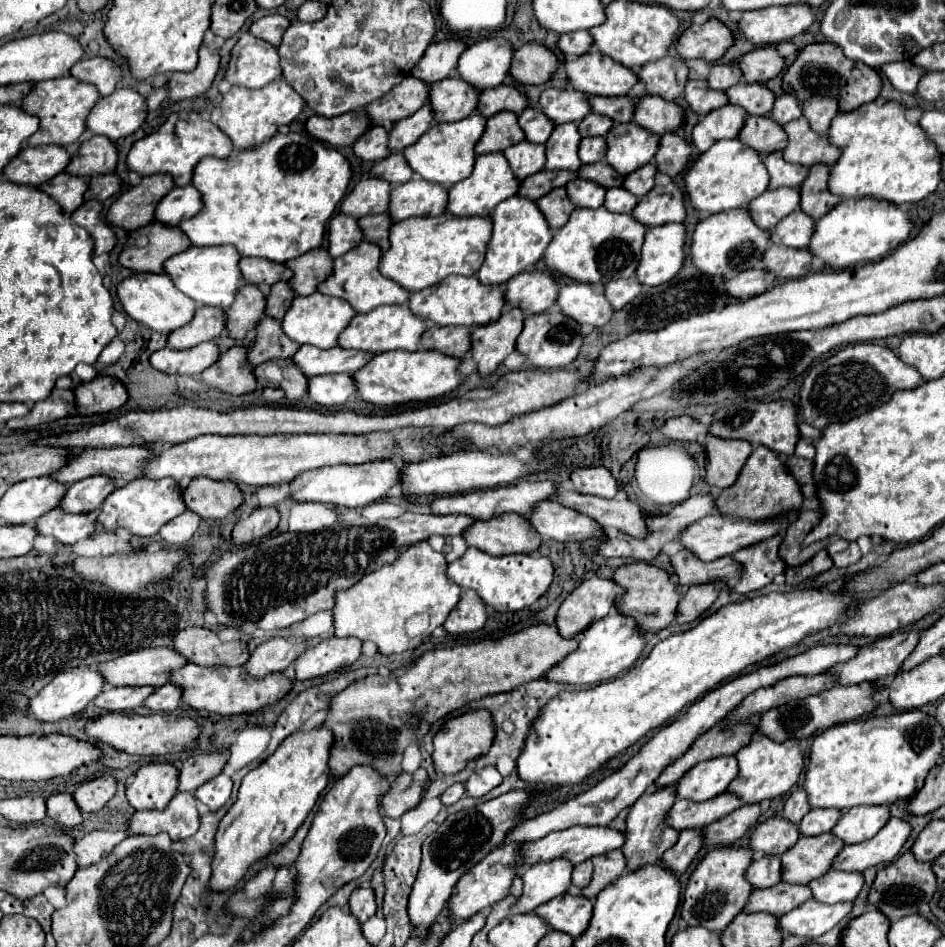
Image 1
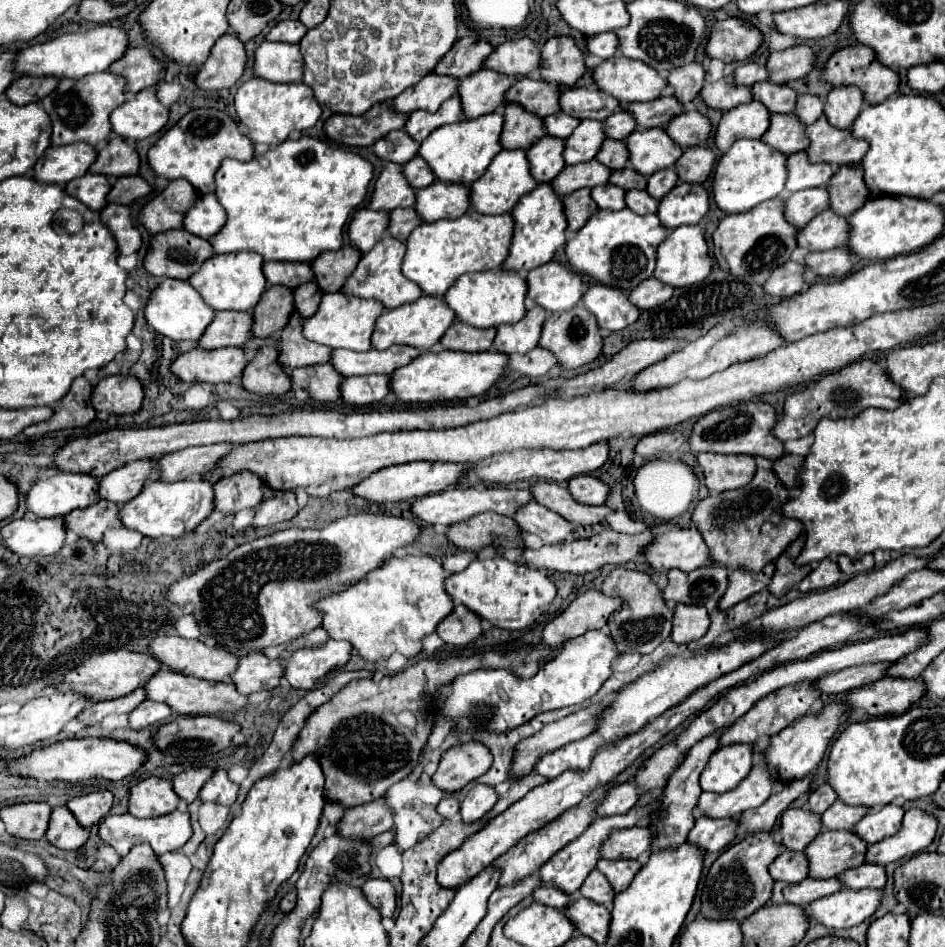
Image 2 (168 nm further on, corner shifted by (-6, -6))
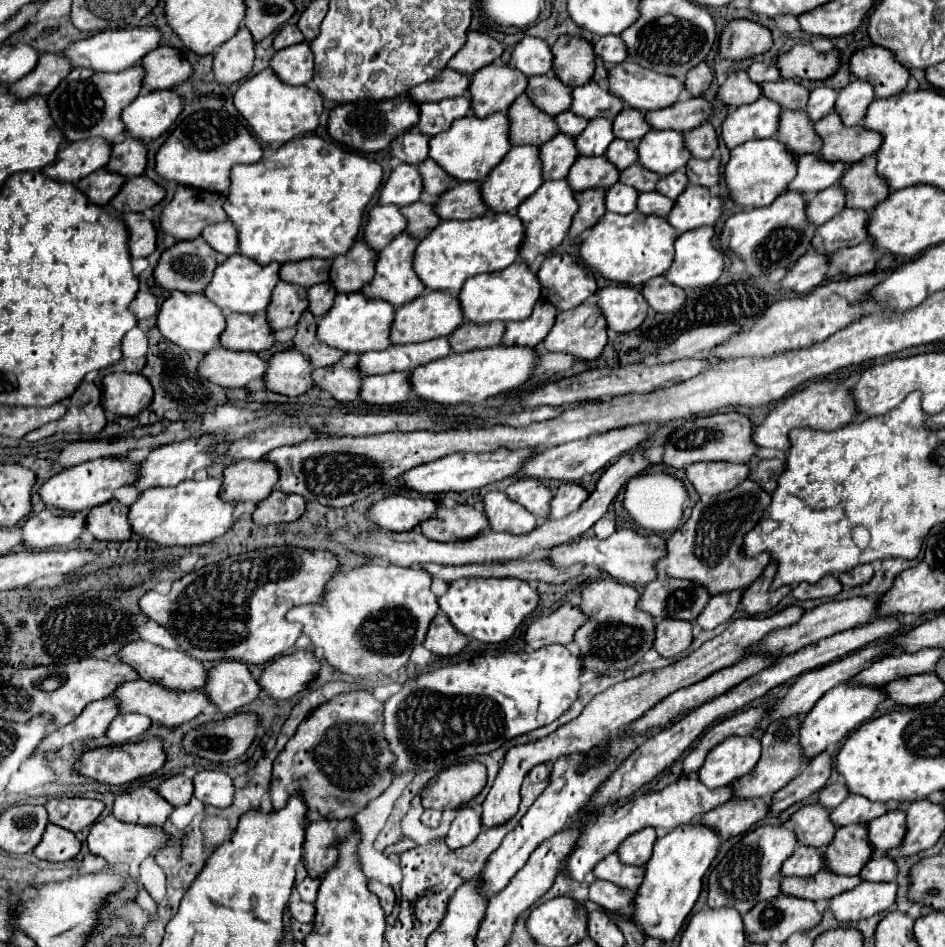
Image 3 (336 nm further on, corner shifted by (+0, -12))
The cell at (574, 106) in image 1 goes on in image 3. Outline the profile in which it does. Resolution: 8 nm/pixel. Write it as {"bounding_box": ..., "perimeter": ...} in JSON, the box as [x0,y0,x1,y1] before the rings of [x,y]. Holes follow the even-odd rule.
{"bounding_box":[570,80,624,120],"perimeter":[[[592,80],[580,88],[574,88],[572,96],[574,96],[574,100],[572,100],[570,110],[578,116],[588,118],[588,120],[596,118],[596,116],[604,116],[604,118],[614,120],[616,114],[624,108],[622,98],[616,98],[612,92],[602,90]]]}

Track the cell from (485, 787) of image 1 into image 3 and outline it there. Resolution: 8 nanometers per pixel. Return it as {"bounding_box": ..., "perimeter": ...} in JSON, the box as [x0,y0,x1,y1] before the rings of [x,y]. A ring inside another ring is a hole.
{"bounding_box":[446,806,482,850],"perimeter":[[[464,806],[464,808],[460,808],[460,814],[456,816],[456,820],[450,826],[450,832],[446,836],[446,844],[452,850],[464,848],[470,842],[474,842],[474,838],[480,834],[480,830],[482,830],[480,816],[474,810],[470,810],[468,806]]]}

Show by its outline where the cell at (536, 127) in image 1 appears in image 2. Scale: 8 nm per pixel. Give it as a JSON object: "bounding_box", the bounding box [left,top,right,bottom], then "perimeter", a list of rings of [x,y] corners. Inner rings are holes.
{"bounding_box":[544,112,580,138],"perimeter":[[[556,112],[556,114],[550,114],[544,118],[544,128],[550,136],[554,138],[566,138],[570,136],[570,132],[578,126],[580,122],[564,112]]]}

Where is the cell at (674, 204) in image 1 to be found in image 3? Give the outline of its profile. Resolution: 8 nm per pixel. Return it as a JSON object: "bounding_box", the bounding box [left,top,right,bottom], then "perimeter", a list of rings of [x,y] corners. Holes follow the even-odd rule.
{"bounding_box":[668,184,724,230],"perimeter":[[[690,184],[680,198],[676,200],[676,206],[668,214],[668,222],[678,230],[694,230],[700,226],[714,226],[722,214],[724,198],[718,194],[712,194],[712,190],[704,186]]]}

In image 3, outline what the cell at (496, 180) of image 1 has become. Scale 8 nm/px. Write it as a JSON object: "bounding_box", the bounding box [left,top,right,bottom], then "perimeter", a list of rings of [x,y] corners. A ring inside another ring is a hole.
{"bounding_box":[482,146,542,212],"perimeter":[[[512,146],[512,150],[504,156],[504,160],[492,170],[482,184],[482,196],[486,206],[492,212],[512,212],[518,208],[528,196],[532,196],[542,186],[542,160],[538,146]]]}

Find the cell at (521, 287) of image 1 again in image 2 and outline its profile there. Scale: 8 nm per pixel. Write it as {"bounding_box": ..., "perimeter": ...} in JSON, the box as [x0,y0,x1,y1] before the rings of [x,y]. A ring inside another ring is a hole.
{"bounding_box":[528,262,582,312],"perimeter":[[[548,262],[528,272],[528,298],[546,312],[566,312],[582,298],[582,280],[570,268]]]}

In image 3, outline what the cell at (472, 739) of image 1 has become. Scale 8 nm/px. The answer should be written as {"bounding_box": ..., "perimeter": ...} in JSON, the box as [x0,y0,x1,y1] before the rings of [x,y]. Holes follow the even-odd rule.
{"bounding_box":[422,762,486,808],"perimeter":[[[466,762],[440,772],[422,790],[424,808],[462,808],[486,786],[486,770],[478,762]]]}

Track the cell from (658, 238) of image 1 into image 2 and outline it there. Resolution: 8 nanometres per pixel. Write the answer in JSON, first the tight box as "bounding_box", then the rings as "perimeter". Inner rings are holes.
{"bounding_box":[654,224,712,288],"perimeter":[[[698,224],[696,226],[678,226],[658,246],[654,278],[662,280],[664,284],[670,284],[674,288],[692,286],[692,284],[702,282],[708,276],[710,270],[712,270],[712,260],[708,256],[708,244],[706,244],[706,238],[704,238],[704,228],[698,226]]]}

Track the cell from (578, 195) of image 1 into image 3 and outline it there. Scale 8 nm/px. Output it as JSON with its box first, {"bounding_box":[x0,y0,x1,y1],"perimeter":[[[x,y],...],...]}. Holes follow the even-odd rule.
{"bounding_box":[606,182,638,214],"perimeter":[[[618,182],[606,192],[606,208],[616,214],[630,214],[636,210],[636,198],[638,192],[634,188]]]}

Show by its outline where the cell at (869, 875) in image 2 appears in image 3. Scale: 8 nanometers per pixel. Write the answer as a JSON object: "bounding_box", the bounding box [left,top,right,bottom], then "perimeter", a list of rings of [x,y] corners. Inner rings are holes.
{"bounding_box":[860,854,898,882],"perimeter":[[[874,854],[860,872],[862,880],[868,880],[868,882],[892,882],[896,880],[896,874],[898,874],[898,866],[886,854]]]}

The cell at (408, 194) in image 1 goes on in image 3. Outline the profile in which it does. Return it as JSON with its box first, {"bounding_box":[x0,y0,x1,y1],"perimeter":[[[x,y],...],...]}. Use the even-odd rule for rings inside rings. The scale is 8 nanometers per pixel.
{"bounding_box":[436,182,488,220],"perimeter":[[[458,182],[440,196],[436,212],[442,220],[470,220],[488,212],[480,194],[480,182]]]}

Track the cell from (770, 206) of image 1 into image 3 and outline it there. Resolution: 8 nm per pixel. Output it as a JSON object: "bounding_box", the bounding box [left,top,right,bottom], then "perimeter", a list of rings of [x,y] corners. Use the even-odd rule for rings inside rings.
{"bounding_box":[808,186,846,226],"perimeter":[[[832,186],[828,190],[822,190],[820,194],[814,194],[808,200],[808,220],[814,222],[816,226],[828,222],[830,218],[834,218],[836,214],[840,214],[840,210],[846,208],[846,190],[842,186]]]}

